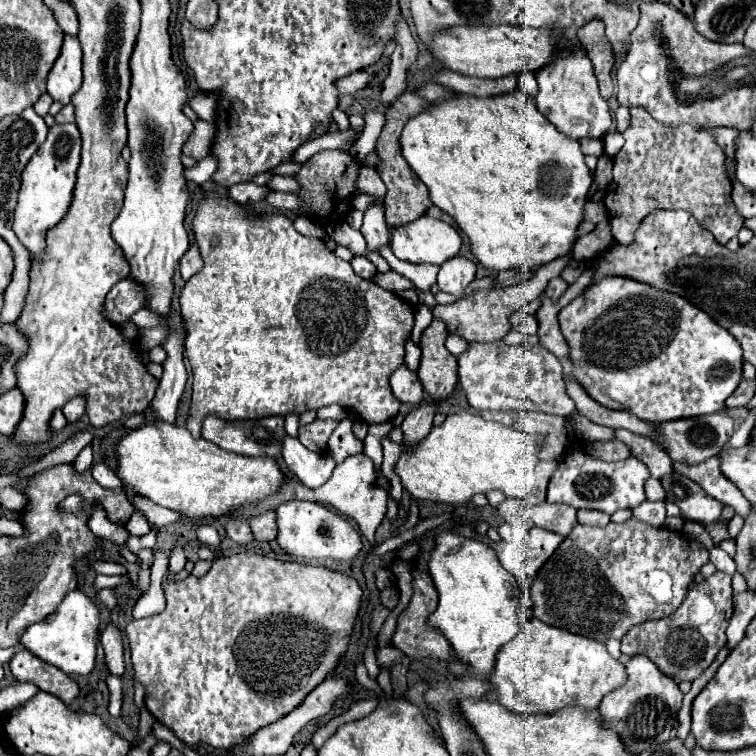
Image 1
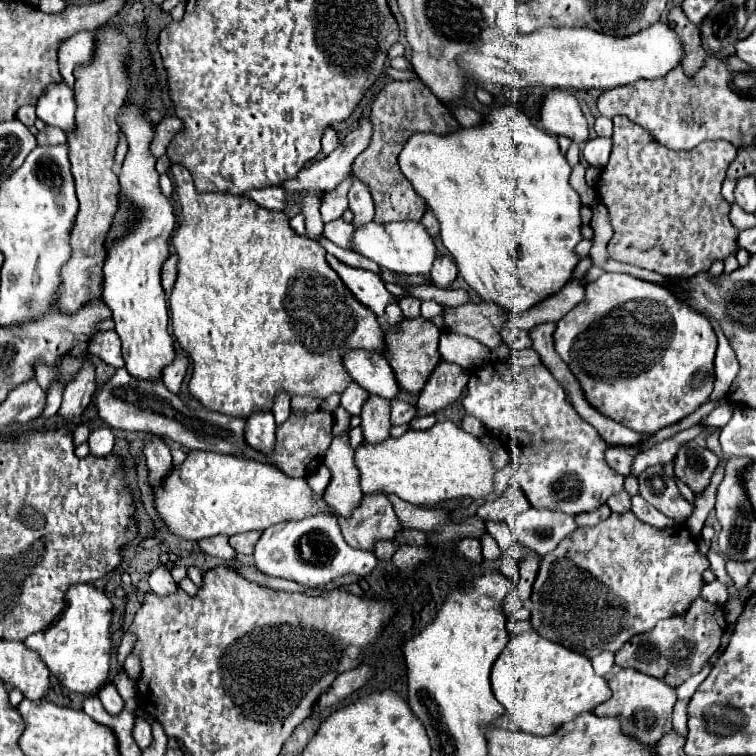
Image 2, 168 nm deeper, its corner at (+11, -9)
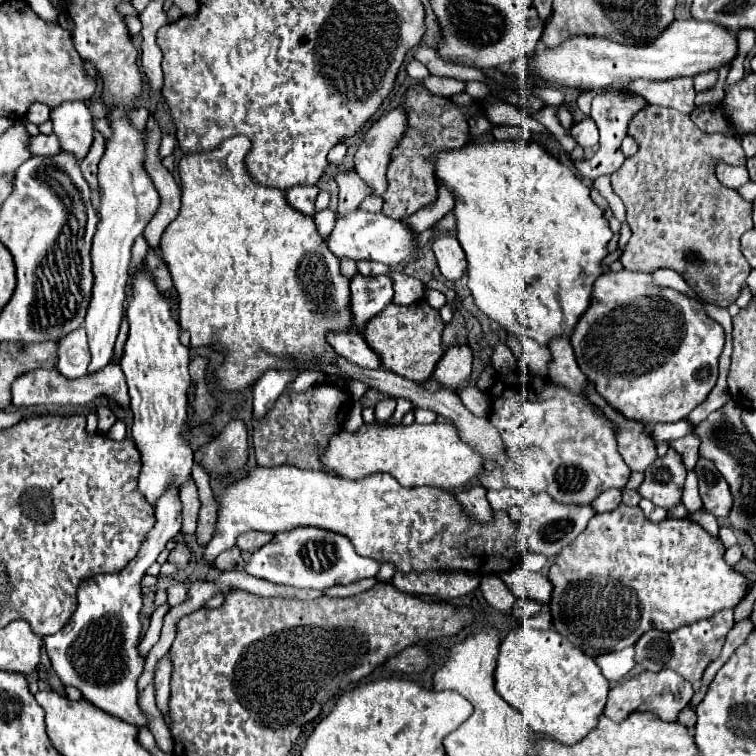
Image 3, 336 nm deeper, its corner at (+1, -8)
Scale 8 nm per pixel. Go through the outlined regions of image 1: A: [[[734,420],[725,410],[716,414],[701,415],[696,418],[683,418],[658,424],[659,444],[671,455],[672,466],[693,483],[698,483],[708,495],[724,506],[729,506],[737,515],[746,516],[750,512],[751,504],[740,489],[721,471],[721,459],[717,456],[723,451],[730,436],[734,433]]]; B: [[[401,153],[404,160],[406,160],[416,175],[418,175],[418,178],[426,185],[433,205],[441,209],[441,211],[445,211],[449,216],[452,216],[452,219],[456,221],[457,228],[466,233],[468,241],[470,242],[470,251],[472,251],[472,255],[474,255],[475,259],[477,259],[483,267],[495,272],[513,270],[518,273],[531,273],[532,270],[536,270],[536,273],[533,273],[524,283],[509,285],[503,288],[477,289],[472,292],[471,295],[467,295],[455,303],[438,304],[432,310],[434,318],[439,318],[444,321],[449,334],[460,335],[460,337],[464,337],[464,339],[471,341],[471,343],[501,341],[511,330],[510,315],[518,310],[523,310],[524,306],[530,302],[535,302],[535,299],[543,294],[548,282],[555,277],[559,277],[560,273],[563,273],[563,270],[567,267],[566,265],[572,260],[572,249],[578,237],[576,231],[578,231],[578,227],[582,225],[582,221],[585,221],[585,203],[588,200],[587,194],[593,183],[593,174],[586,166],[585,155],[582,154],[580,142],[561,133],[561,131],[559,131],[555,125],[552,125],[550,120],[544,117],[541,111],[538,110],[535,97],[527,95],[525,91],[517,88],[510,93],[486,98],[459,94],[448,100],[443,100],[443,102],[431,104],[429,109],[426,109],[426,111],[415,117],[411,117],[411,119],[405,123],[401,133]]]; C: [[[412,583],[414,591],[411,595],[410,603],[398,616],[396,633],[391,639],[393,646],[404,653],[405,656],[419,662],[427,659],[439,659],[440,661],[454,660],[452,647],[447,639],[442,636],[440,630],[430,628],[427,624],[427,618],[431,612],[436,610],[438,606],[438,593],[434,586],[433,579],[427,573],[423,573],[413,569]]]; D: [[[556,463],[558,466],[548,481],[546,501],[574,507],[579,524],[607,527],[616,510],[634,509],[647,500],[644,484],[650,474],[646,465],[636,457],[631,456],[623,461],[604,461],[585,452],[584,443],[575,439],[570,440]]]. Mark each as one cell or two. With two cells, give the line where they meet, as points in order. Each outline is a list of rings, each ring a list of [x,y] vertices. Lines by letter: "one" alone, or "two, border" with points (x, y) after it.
A: two, border (716, 456), (695, 464), (688, 464), (682, 460), (672, 460)
B: two, border (571, 254), (558, 256), (541, 265), (536, 270)
C: one
D: two, border (577, 510), (580, 508), (597, 509), (610, 516)

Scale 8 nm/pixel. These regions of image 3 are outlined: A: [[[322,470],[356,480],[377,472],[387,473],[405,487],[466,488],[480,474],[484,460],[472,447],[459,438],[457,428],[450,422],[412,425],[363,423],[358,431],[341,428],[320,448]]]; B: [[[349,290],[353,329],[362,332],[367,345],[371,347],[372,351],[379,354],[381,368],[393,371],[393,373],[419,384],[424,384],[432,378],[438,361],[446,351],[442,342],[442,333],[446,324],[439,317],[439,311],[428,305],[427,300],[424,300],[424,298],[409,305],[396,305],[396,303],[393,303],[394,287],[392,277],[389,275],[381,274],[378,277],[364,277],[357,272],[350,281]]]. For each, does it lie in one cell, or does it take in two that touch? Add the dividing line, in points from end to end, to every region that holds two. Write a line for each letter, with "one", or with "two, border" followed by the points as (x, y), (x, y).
A: one
B: two, border (391, 302), (364, 325), (362, 332)

